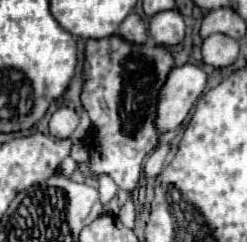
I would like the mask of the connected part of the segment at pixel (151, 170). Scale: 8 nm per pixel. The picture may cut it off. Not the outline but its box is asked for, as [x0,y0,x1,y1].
[144,145,170,181]

